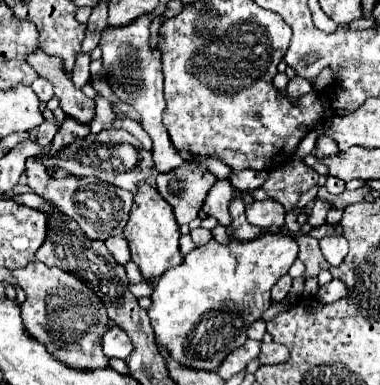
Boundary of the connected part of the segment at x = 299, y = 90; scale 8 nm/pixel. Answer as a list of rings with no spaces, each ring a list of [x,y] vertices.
[[[292,78],[290,82],[288,82],[288,86],[286,86],[286,94],[290,96],[290,102],[294,102],[294,104],[298,104],[298,100],[306,94],[306,92],[310,92],[312,90],[312,86],[310,86],[310,82],[306,82],[304,78]]]

